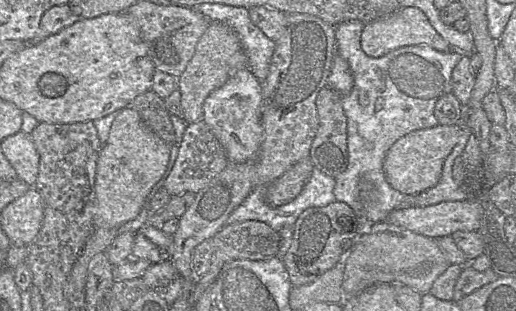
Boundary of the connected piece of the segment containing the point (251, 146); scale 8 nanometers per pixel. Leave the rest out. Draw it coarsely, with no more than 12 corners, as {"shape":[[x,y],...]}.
{"shape":[[238,70],[205,99],[203,121],[229,162],[258,155],[261,83]]}

